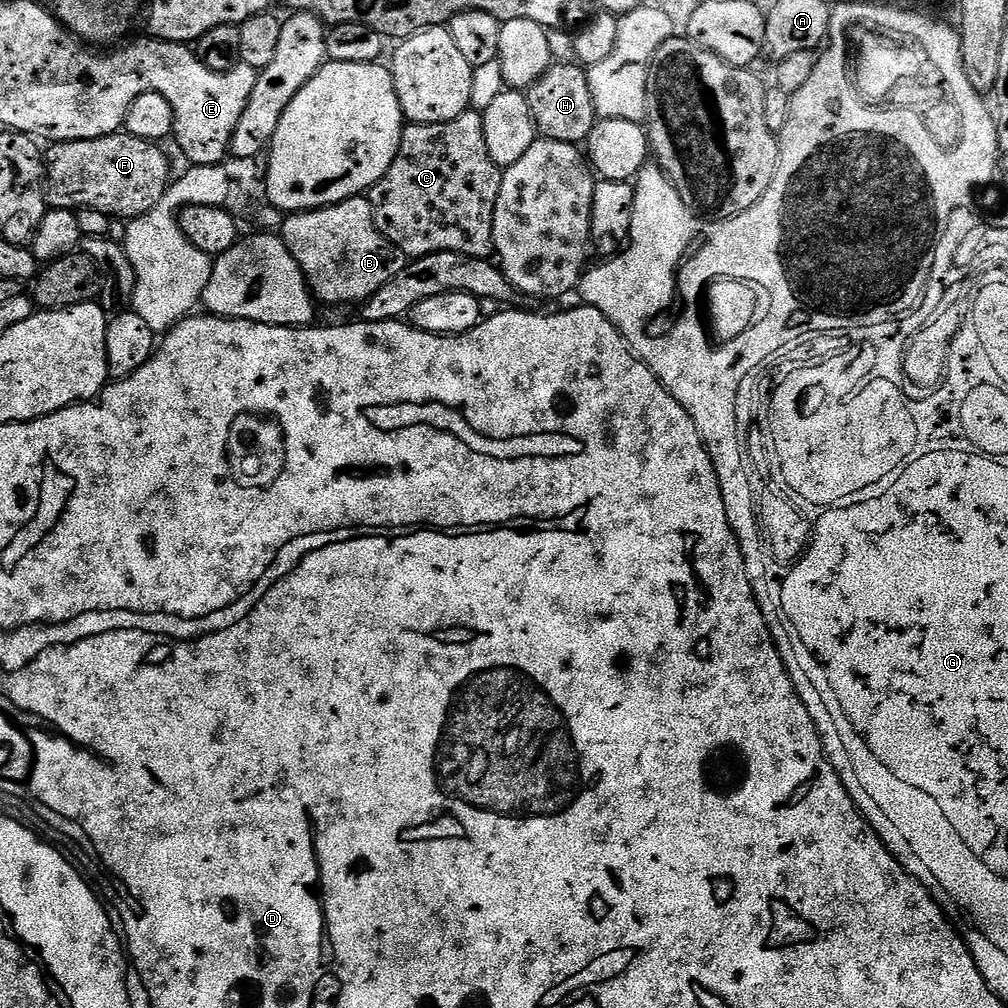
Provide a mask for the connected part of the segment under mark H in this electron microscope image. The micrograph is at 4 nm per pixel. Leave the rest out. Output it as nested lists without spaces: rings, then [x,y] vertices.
[[[553,63],[542,74],[542,78],[538,78],[527,88],[526,95],[537,133],[543,139],[580,146],[587,141],[590,130],[594,130],[598,117],[594,94],[590,94],[588,73],[579,63],[571,63]]]

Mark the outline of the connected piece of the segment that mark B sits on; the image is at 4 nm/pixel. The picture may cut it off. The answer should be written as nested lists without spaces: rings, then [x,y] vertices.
[[[363,195],[352,196],[340,204],[331,204],[328,208],[315,208],[312,212],[298,212],[287,217],[282,231],[284,244],[294,254],[298,266],[308,283],[308,289],[321,305],[324,304],[357,304],[363,305],[386,282],[390,282],[409,264],[409,257],[405,256],[394,242],[390,242],[378,230],[374,222],[372,204]]]

